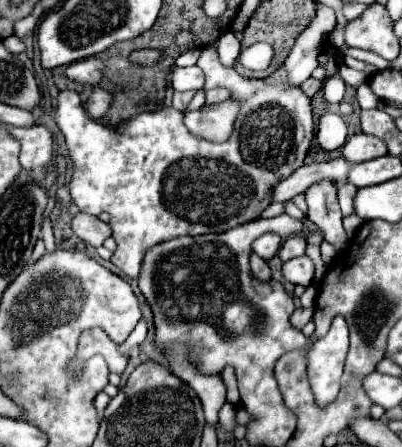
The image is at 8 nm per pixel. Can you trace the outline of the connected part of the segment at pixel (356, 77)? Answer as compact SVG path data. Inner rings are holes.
M340 64L340 66L338 66L338 76L340 76L348 86L352 86L352 88L358 88L360 84L368 82L368 76L366 76L364 72L352 70L352 68L344 66L344 64Z

